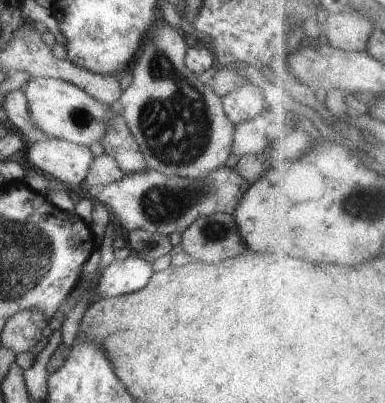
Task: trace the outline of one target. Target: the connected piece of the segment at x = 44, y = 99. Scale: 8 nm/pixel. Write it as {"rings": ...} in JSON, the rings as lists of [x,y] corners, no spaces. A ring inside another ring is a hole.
{"rings":[[[32,77],[20,90],[27,98],[30,118],[37,129],[49,138],[89,146],[104,136],[106,123],[113,113],[111,106],[90,96],[77,85],[55,78]]]}

